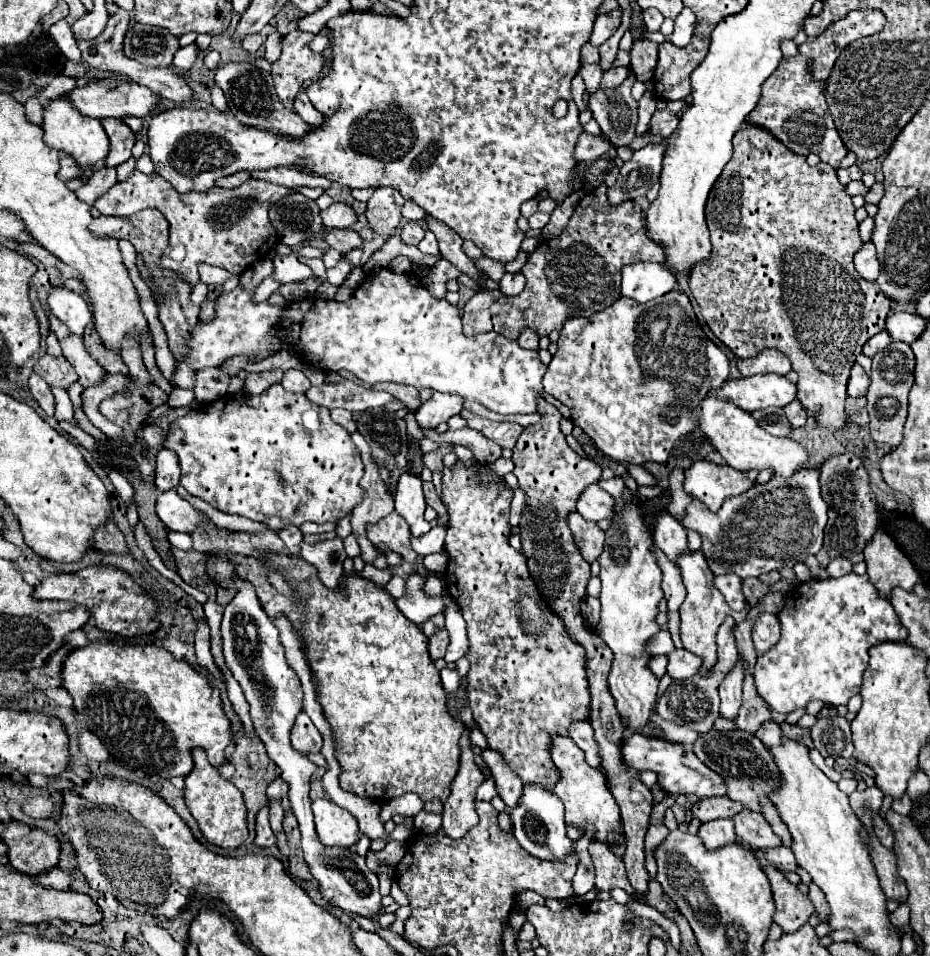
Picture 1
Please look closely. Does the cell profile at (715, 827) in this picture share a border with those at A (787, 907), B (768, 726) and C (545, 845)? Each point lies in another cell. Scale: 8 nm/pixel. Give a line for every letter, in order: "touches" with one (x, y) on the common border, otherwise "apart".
A: apart
B: apart
C: apart

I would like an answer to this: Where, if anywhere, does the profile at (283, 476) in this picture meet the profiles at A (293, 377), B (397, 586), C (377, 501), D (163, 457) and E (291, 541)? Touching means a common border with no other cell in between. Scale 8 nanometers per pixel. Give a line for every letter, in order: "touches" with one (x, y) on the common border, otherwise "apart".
A: touches (290, 391)
B: apart
C: touches (362, 473)
D: touches (178, 462)
E: touches (288, 525)

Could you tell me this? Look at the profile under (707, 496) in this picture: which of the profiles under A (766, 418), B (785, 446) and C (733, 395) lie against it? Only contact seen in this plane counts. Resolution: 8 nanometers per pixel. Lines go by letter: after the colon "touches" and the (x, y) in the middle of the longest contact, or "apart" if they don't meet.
A: apart
B: touches (740, 469)
C: apart

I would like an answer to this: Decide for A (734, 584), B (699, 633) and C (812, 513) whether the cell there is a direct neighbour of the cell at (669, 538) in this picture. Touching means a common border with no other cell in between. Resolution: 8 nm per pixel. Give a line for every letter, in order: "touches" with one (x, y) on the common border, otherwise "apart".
A: apart
B: touches (682, 556)
C: touches (682, 525)

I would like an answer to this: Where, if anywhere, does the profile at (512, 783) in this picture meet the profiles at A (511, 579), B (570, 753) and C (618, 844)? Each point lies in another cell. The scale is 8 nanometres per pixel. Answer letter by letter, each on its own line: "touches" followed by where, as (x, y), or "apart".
A: touches (507, 762)
B: apart
C: apart

